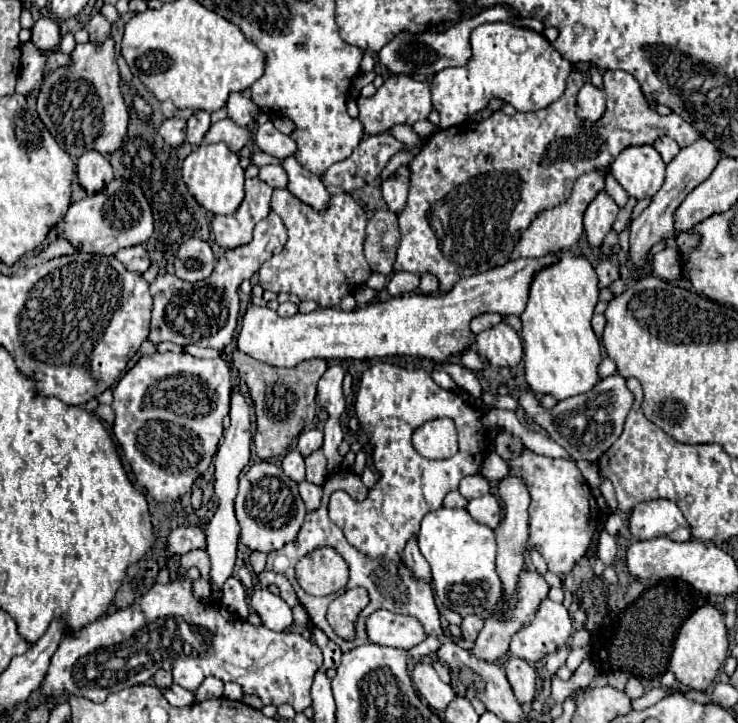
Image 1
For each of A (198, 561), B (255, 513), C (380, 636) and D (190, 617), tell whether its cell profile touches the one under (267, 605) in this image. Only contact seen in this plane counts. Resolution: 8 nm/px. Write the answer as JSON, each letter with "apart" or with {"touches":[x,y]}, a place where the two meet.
{"A":"apart","B":"apart","C":"apart","D":{"touches":[275,630]}}

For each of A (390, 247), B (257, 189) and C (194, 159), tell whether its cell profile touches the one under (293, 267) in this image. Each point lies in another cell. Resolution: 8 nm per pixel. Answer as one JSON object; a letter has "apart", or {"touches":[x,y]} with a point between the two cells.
{"A":{"touches":[363,246]},"B":{"touches":[270,200]},"C":"apart"}

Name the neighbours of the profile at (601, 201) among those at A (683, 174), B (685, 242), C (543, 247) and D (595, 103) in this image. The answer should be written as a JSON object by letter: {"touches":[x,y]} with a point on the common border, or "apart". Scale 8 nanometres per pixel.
{"A":"apart","B":"apart","C":{"touches":[586,208]},"D":"apart"}

